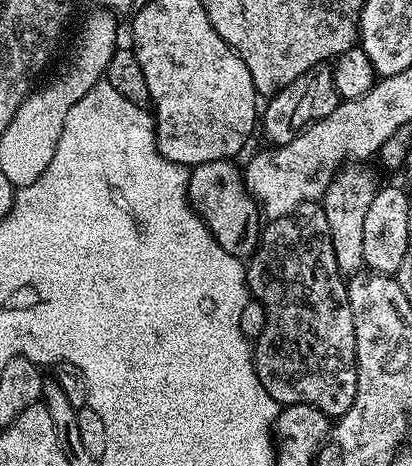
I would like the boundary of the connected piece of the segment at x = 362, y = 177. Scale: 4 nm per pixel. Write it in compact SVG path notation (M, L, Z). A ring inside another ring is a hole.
M347 166L335 173L331 185L327 187L321 201L325 218L329 222L333 254L337 254L337 266L344 277L350 278L364 267L364 225L369 206L377 191L375 176L367 166Z

